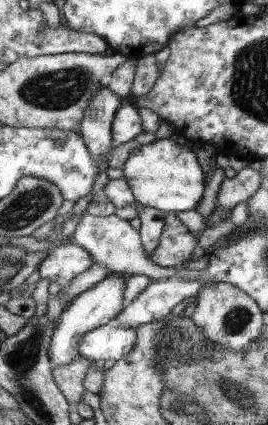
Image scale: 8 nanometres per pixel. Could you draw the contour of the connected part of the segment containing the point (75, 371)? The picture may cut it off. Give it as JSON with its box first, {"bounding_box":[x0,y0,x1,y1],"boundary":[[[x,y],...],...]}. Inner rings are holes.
{"bounding_box":[53,356,91,406],"boundary":[[[80,356],[76,357],[72,363],[53,367],[55,383],[58,385],[60,392],[64,393],[64,397],[68,399],[70,406],[82,401],[82,393],[86,389],[83,385],[84,376],[86,376],[91,364],[91,360]]]}

